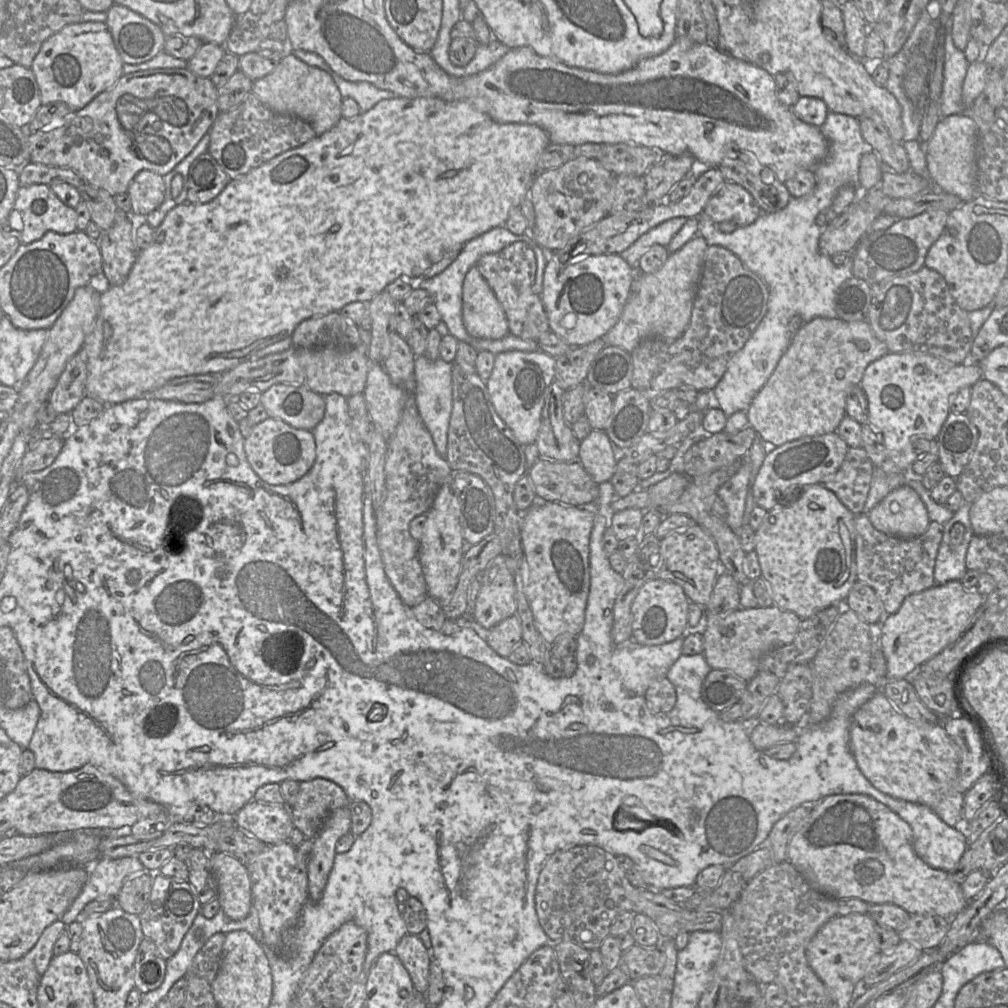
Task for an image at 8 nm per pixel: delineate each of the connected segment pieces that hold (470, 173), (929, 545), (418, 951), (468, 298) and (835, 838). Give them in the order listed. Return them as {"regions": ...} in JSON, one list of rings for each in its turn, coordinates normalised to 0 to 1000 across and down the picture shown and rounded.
{"regions":[[[[394,96],[381,98],[375,101],[367,109],[358,112],[350,117],[338,116],[336,121],[327,129],[318,134],[313,134],[311,138],[301,144],[285,149],[256,166],[249,168],[244,173],[229,178],[221,189],[211,198],[201,202],[189,202],[187,200],[177,202],[172,205],[164,214],[161,221],[153,227],[153,236],[148,245],[137,248],[136,256],[129,268],[129,271],[120,283],[110,284],[104,274],[91,276],[87,281],[100,291],[99,305],[92,327],[86,333],[82,345],[86,349],[86,376],[85,392],[92,394],[104,402],[120,400],[132,395],[148,393],[150,389],[168,379],[168,377],[185,372],[202,370],[221,370],[239,359],[248,356],[248,351],[256,346],[274,340],[288,334],[295,322],[308,314],[321,313],[329,310],[335,310],[342,303],[352,299],[367,299],[372,293],[379,290],[385,282],[395,276],[420,276],[420,272],[432,261],[438,258],[442,249],[447,248],[452,243],[461,243],[467,237],[498,224],[503,219],[506,209],[515,206],[517,200],[526,192],[528,183],[535,173],[533,161],[541,147],[546,143],[544,132],[527,123],[513,122],[493,122],[484,114],[473,109],[463,100],[441,100],[433,96],[402,97]]],[[[859,510],[848,511],[850,574],[865,582],[876,598],[878,610],[891,606],[897,594],[928,580],[927,563],[936,521],[924,517],[919,528],[908,534],[882,532],[870,526]]],[[[408,926],[401,928],[391,945],[405,963],[413,983],[423,986],[428,948],[416,929]]],[[[472,264],[461,274],[458,298],[459,321],[467,333],[497,336],[506,330],[498,303]]],[[[828,788],[820,790],[813,796],[806,798],[804,806],[795,815],[792,823],[784,833],[781,851],[808,882],[822,890],[827,892],[850,891],[861,897],[887,897],[896,901],[902,907],[922,906],[935,909],[942,918],[943,912],[955,903],[961,894],[957,891],[953,878],[943,872],[941,865],[925,861],[910,849],[906,843],[905,834],[906,825],[903,818],[891,808],[866,791],[857,788]]]]}

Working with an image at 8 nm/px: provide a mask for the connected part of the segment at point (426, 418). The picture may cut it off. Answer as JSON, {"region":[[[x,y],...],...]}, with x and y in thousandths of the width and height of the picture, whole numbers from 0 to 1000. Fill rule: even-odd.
{"region":[[[422,352],[413,353],[412,374],[412,398],[416,412],[429,432],[434,448],[442,453],[443,433],[448,408],[448,360],[438,355],[426,357]]]}

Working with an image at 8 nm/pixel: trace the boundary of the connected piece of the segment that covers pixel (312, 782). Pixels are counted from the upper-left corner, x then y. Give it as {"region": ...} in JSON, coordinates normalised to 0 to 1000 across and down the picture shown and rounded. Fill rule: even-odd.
{"region":[[[316,771],[299,775],[295,794],[286,802],[293,821],[304,832],[312,832],[324,812],[333,803],[345,801],[347,795],[334,777]]]}

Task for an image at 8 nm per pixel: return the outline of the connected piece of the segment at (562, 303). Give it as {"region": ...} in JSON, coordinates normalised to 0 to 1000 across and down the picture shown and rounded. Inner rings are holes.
{"region":[[[538,246],[538,249],[542,256],[542,266],[536,295],[544,313],[546,327],[565,343],[581,342],[596,335],[614,317],[625,292],[631,269],[614,252],[587,253],[578,259],[559,262],[554,256],[554,248]]]}

